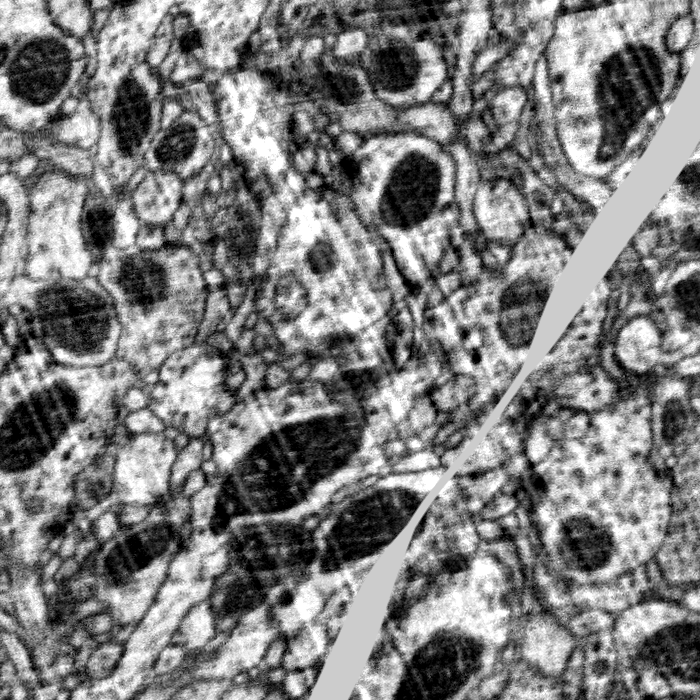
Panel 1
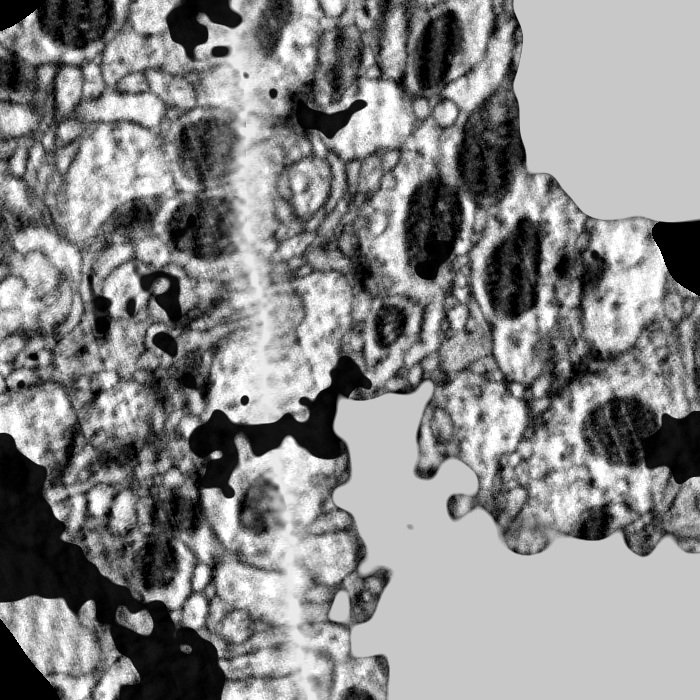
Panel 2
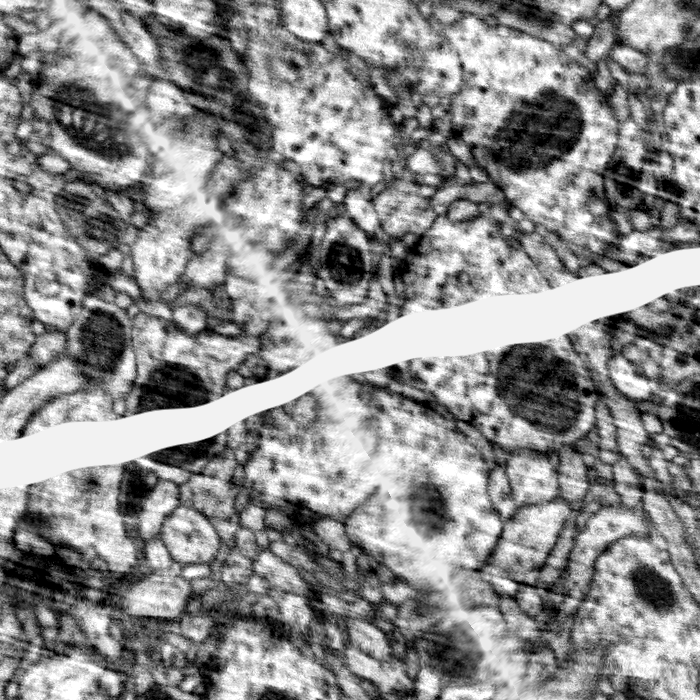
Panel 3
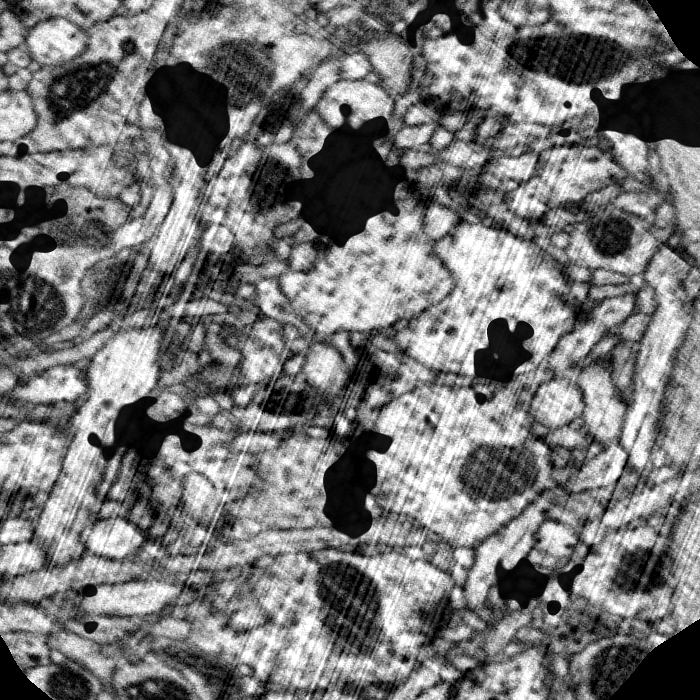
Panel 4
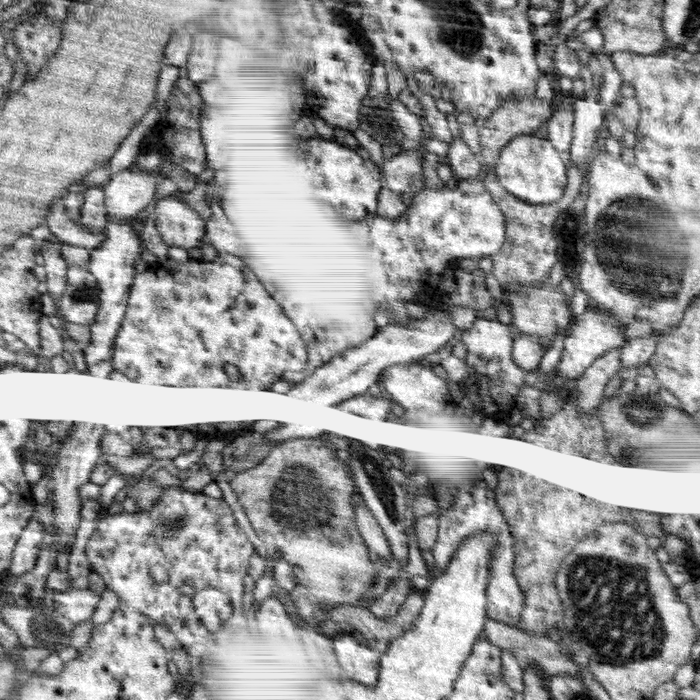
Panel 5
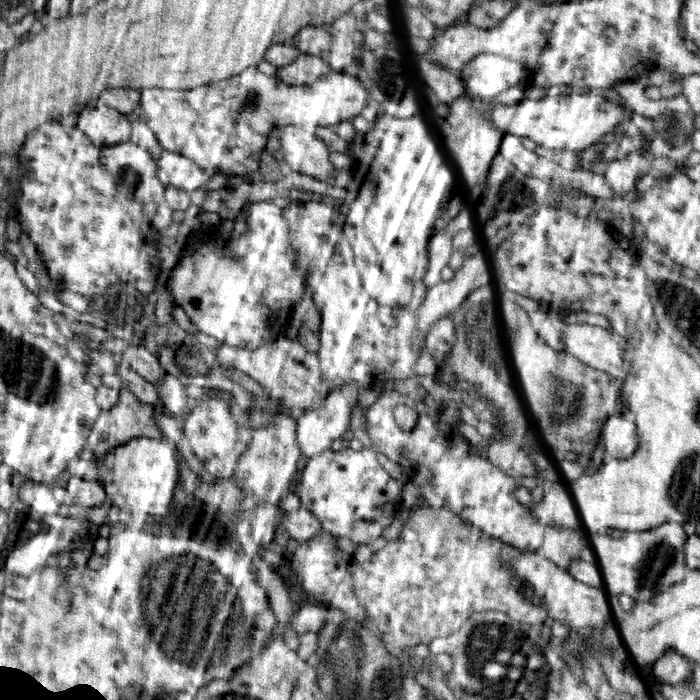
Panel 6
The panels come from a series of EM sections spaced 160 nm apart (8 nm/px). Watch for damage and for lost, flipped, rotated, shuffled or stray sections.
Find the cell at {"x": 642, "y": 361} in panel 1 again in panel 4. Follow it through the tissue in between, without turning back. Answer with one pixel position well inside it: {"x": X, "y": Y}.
{"x": 559, "y": 538}

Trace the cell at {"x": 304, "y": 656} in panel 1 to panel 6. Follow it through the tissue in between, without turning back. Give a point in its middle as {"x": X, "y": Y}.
{"x": 619, "y": 436}

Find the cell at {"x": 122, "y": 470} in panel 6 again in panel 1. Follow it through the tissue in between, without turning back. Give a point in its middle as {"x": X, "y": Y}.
{"x": 155, "y": 202}

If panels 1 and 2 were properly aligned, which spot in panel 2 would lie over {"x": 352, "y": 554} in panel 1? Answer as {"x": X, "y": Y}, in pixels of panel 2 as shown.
{"x": 536, "y": 242}

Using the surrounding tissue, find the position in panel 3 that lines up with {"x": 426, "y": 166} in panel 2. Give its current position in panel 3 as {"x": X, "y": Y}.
{"x": 222, "y": 174}

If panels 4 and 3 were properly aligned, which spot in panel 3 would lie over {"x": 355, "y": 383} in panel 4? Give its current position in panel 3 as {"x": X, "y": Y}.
{"x": 367, "y": 304}

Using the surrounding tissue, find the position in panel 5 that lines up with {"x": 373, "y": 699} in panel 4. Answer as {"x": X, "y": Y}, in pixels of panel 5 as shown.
{"x": 70, "y": 582}

